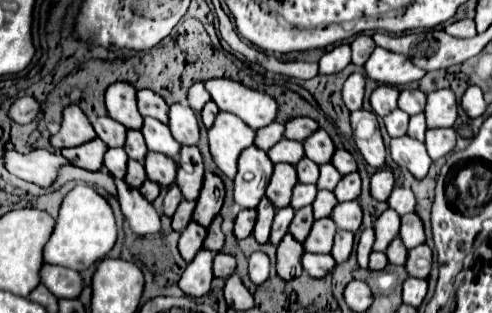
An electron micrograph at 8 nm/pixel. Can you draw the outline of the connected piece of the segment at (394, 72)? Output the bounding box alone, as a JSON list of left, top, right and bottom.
[364,48,426,86]

